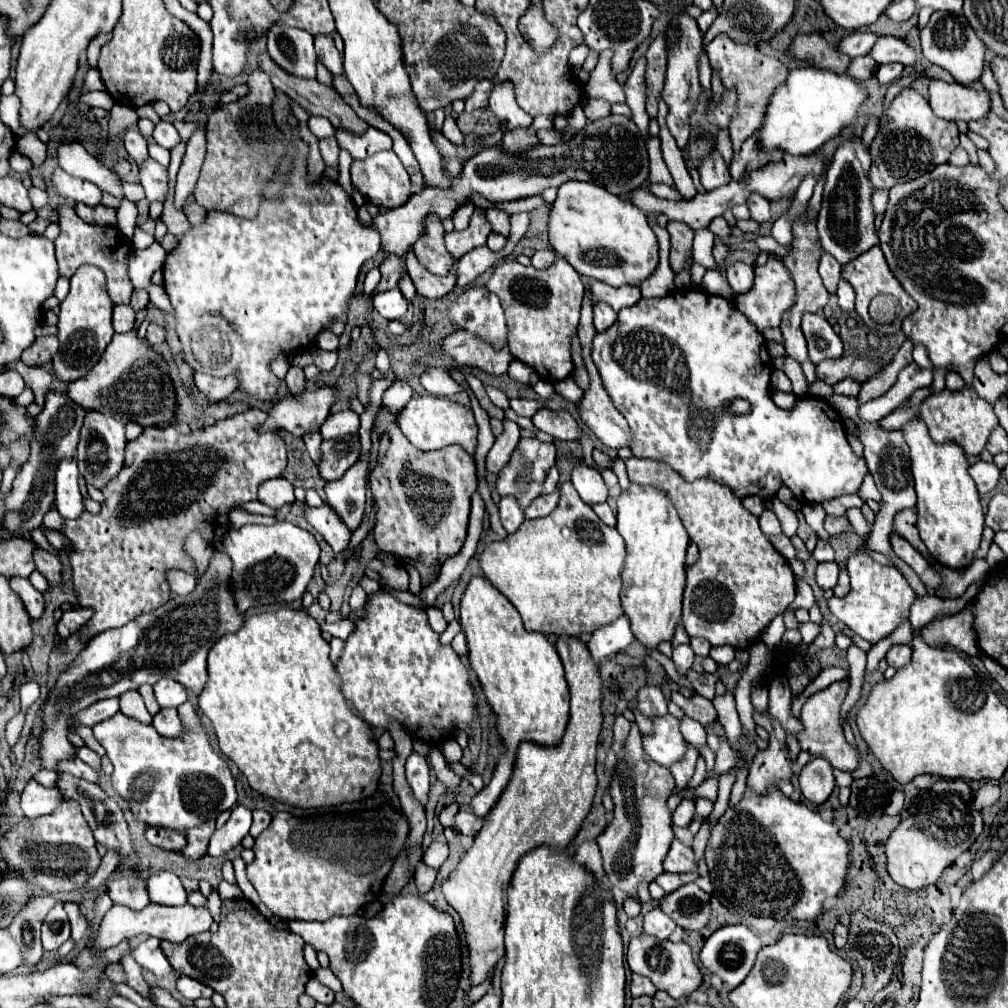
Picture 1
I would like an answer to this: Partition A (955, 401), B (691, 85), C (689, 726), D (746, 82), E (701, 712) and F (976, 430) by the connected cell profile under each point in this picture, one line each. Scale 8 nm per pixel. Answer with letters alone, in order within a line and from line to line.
A F
B
C
D
E

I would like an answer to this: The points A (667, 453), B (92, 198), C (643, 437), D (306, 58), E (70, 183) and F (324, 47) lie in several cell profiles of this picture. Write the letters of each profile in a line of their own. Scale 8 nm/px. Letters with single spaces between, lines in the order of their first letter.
A C
B E
D
F

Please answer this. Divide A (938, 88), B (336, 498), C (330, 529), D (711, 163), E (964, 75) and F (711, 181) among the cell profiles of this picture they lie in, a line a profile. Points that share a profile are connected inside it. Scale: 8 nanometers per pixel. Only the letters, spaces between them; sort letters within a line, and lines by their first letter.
A
B
C
D F
E

